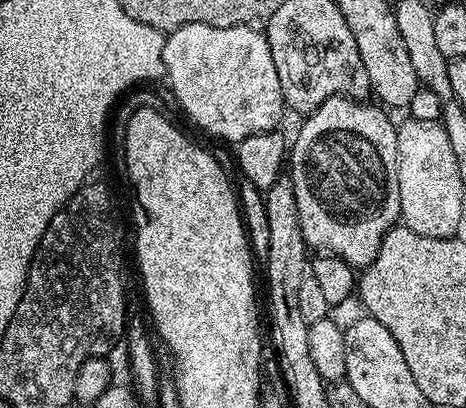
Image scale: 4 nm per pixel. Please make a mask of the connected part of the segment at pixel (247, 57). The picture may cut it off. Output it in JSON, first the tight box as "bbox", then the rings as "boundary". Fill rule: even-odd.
{"bbox":[164,24,286,142],"boundary":[[[187,24],[167,33],[164,70],[181,110],[202,131],[220,140],[239,142],[259,132],[271,132],[286,113],[268,37],[247,24],[225,28]]]}

